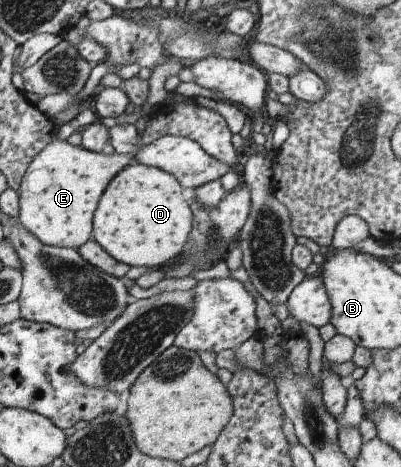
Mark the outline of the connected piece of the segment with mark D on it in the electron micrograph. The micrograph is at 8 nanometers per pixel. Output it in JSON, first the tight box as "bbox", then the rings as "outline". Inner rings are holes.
{"bbox":[93,163,192,267],"outline":[[[140,163],[128,164],[106,187],[93,215],[96,243],[129,267],[165,265],[182,253],[192,229],[188,192],[171,173]]]}

